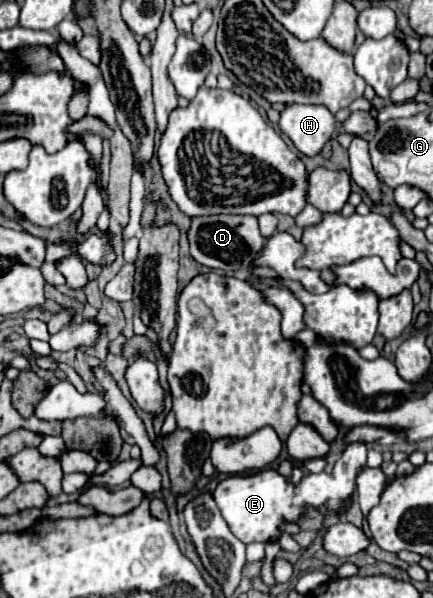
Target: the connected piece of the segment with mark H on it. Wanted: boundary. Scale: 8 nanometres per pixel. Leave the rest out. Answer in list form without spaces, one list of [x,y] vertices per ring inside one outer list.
[[[287,105],[287,109],[281,113],[279,129],[293,141],[299,153],[307,157],[315,157],[321,153],[323,145],[335,133],[335,115],[323,105]]]

